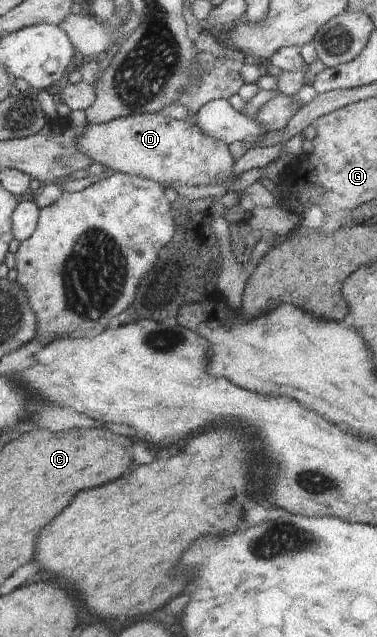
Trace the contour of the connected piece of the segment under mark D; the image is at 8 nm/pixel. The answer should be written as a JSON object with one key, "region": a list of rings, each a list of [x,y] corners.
{"region":[[[139,114],[121,118],[103,124],[85,125],[83,136],[77,140],[77,148],[83,150],[95,163],[104,164],[106,167],[117,170],[117,173],[133,174],[147,180],[153,180],[165,187],[168,184],[181,184],[181,186],[211,186],[221,182],[231,182],[233,158],[227,150],[227,145],[221,140],[213,140],[211,136],[203,134],[195,123],[188,119],[173,120],[164,114]]]}

